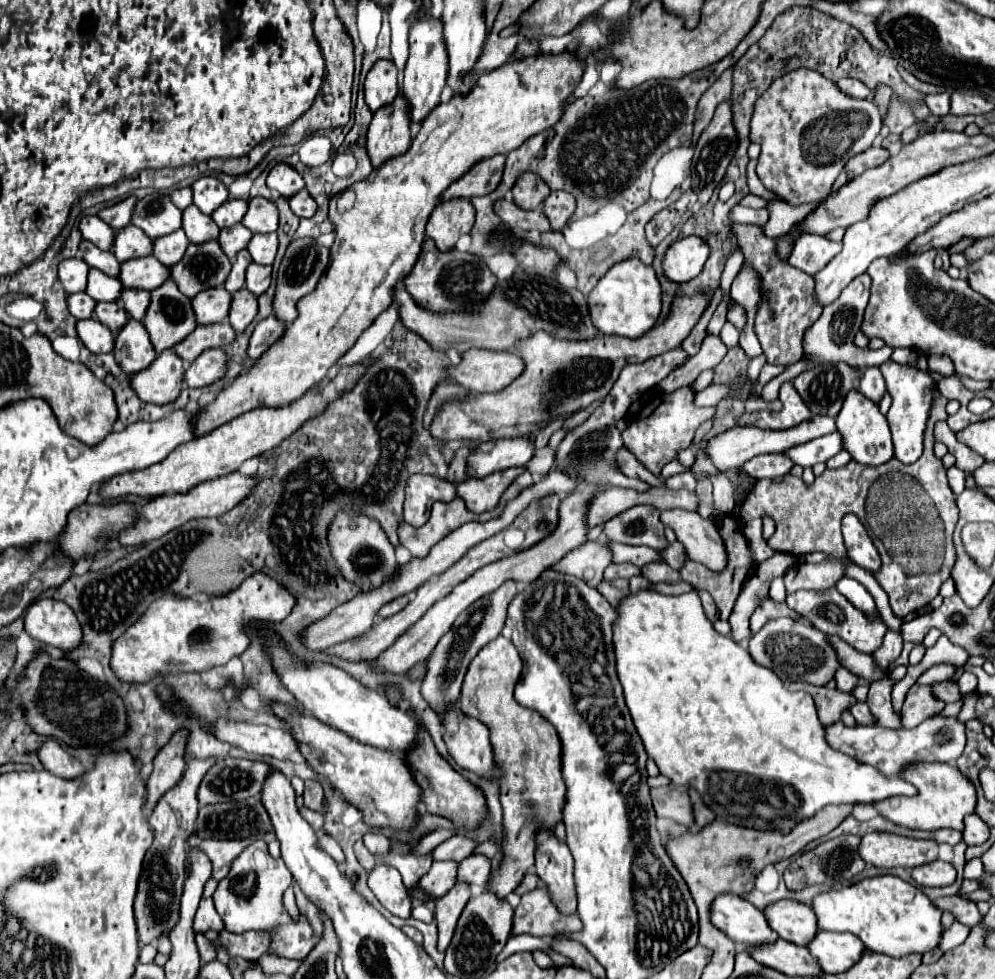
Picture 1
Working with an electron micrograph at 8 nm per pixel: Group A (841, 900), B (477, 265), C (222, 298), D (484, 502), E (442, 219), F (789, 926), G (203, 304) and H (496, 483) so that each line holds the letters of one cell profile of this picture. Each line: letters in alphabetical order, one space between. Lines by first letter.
A
B
C G
D H
E
F

